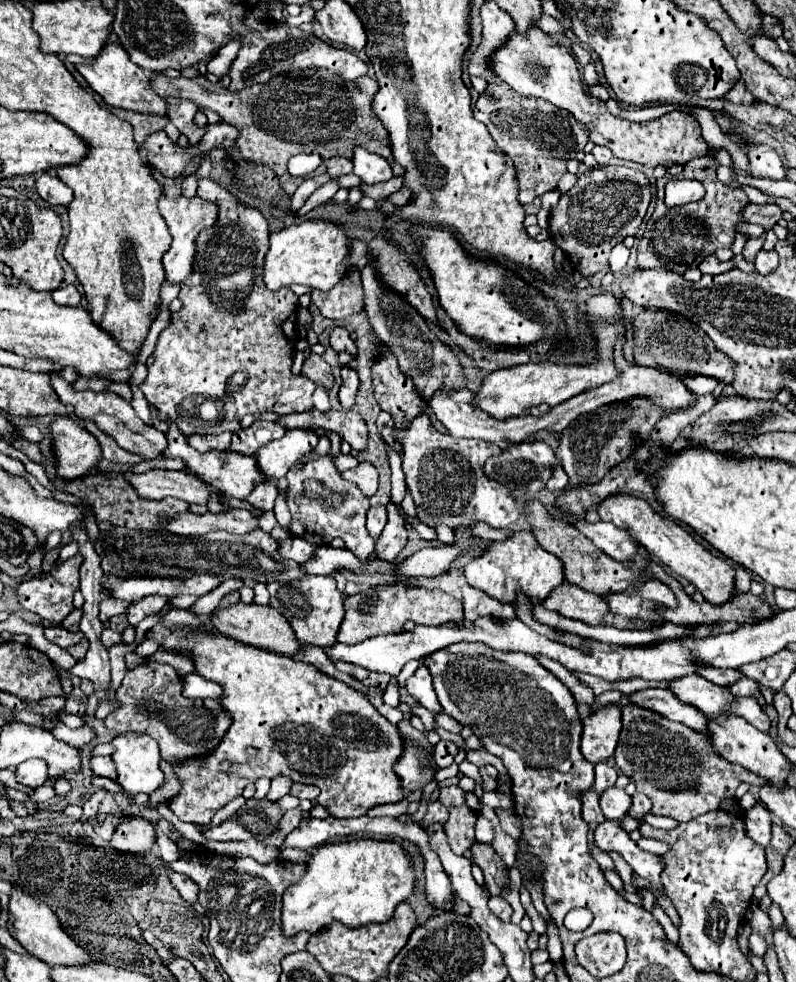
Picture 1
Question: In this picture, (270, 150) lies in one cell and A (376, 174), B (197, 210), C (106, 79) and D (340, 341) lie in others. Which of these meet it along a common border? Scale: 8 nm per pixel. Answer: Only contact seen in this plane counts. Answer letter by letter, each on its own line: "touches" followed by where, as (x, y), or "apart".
A: touches (374, 153)
B: apart
C: touches (153, 90)
D: apart

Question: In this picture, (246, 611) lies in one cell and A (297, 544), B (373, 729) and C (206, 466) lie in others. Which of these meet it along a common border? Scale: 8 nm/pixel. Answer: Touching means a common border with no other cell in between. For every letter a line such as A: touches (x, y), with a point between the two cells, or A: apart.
A: apart
B: touches (252, 645)
C: apart

